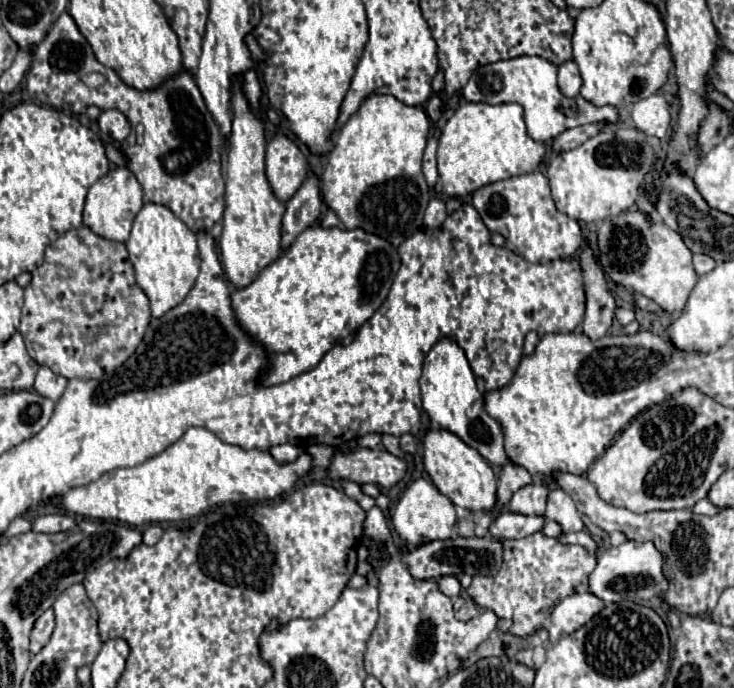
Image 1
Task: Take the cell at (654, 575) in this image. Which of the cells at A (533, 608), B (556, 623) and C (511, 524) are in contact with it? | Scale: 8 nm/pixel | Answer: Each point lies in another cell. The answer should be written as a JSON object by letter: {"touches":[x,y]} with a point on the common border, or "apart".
{"A":{"touches":[588,577]},"B":{"touches":[596,596]},"C":"apart"}

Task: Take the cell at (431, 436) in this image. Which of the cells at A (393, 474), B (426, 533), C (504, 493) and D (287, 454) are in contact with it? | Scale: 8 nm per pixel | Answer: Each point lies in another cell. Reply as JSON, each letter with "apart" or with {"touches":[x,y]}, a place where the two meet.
{"A":"apart","B":{"touches":[440,491]},"C":{"touches":[495,492]},"D":"apart"}

